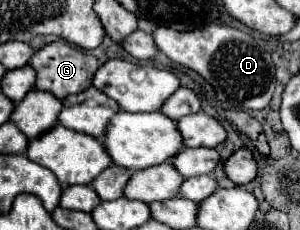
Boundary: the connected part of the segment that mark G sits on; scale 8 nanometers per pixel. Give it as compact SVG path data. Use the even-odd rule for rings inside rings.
M59 40L59 42L53 42L41 50L35 52L35 56L29 60L29 66L33 66L37 70L37 82L35 82L35 88L37 90L47 90L51 94L55 94L57 98L65 98L69 94L79 94L83 90L87 90L93 82L93 76L99 68L99 62L95 56L91 54L85 54L81 52L79 48Z

